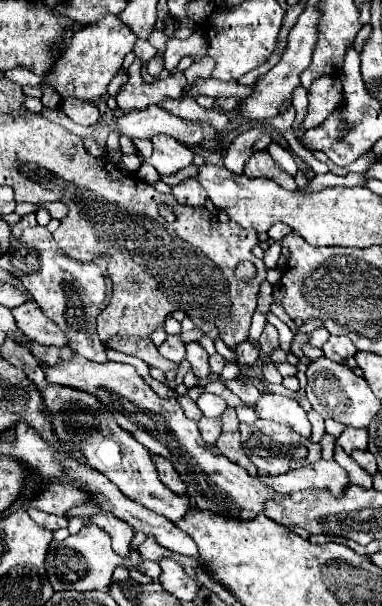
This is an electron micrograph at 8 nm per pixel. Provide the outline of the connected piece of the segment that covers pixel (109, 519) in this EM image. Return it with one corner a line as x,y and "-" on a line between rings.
110,512
94,514
89,523
100,526
112,536
112,546
120,556
128,554
128,546
132,540
132,528
128,524
124,524
122,520
116,520
116,516
110,516

